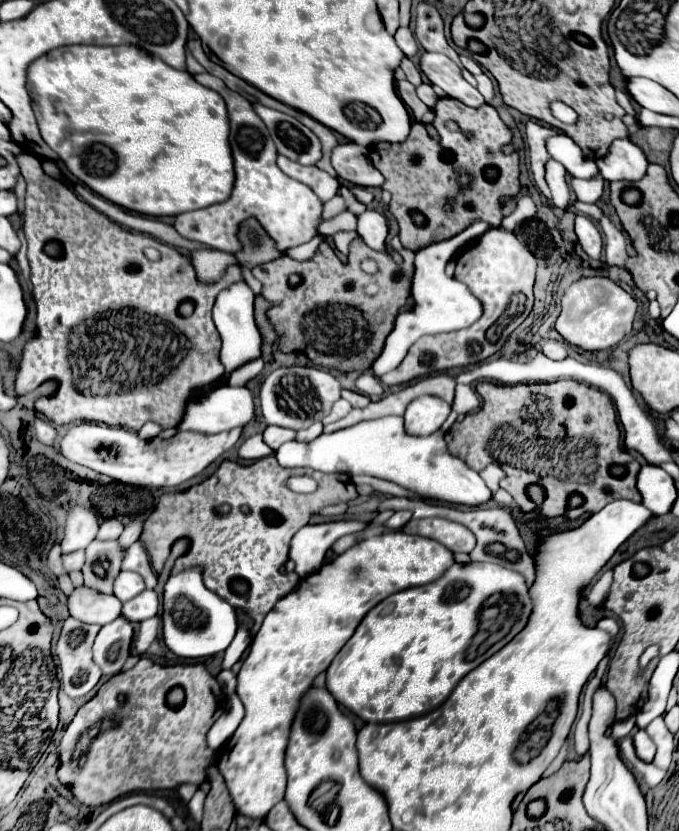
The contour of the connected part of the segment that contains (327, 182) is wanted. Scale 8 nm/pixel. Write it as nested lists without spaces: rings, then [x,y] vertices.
[[[278,157],[278,167],[292,179],[300,181],[310,187],[322,203],[330,201],[338,191],[338,179],[328,175],[326,171],[318,169],[315,165],[304,166],[290,161],[288,157]]]

